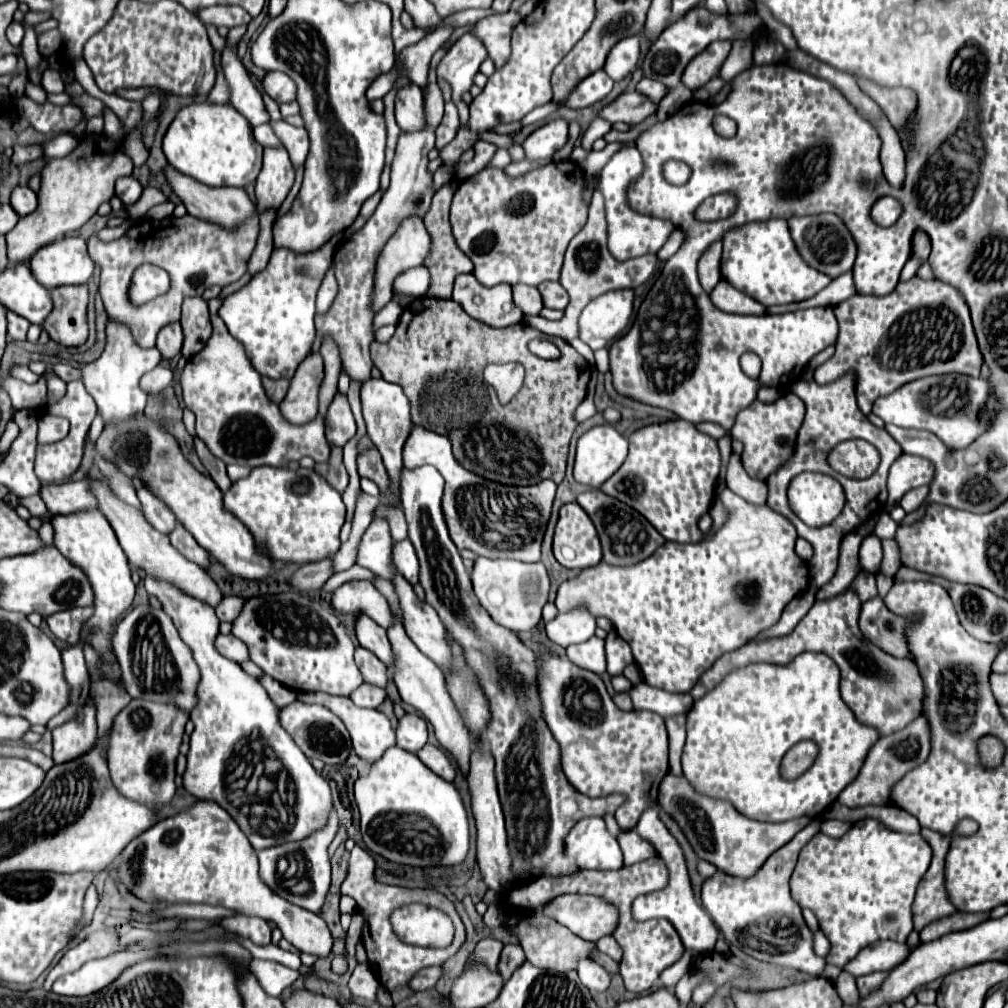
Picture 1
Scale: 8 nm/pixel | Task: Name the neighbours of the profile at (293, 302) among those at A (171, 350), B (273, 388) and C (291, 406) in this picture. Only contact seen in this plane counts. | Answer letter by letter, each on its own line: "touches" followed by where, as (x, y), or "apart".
A: apart
B: touches (275, 378)
C: touches (298, 365)

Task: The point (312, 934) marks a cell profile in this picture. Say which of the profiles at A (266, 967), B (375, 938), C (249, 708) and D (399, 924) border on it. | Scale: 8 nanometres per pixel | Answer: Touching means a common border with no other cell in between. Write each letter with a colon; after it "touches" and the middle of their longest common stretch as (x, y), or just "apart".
A: apart
B: apart
C: touches (233, 820)
D: apart

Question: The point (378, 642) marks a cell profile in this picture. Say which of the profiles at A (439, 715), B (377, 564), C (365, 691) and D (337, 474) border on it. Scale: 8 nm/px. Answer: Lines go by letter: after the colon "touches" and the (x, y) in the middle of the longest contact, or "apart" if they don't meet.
A: touches (390, 647)
B: apart
C: apart
D: apart

